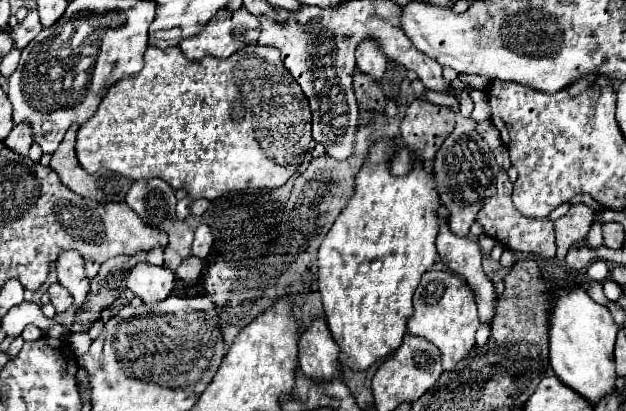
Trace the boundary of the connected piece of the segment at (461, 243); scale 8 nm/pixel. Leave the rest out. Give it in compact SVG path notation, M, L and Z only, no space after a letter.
M440 207L438 209L438 219L442 221L440 225L440 231L438 231L438 237L436 237L436 247L438 247L438 255L440 255L440 261L454 273L462 275L468 285L472 287L474 291L474 297L476 297L476 303L478 303L478 317L482 323L488 323L490 325L490 319L494 317L494 307L496 307L496 297L494 297L494 283L484 275L482 267L480 267L480 261L482 261L482 249L480 245L472 239L472 237L458 237L450 231L448 227L448 215L450 211L446 207Z

